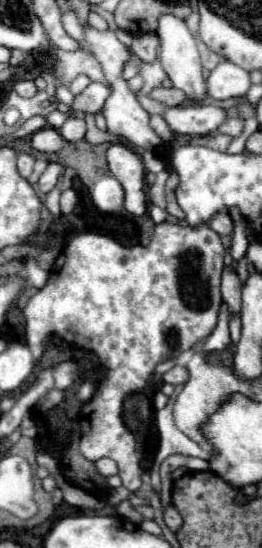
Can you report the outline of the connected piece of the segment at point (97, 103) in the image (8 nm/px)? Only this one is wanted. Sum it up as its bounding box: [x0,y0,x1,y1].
[71,82,111,114]

